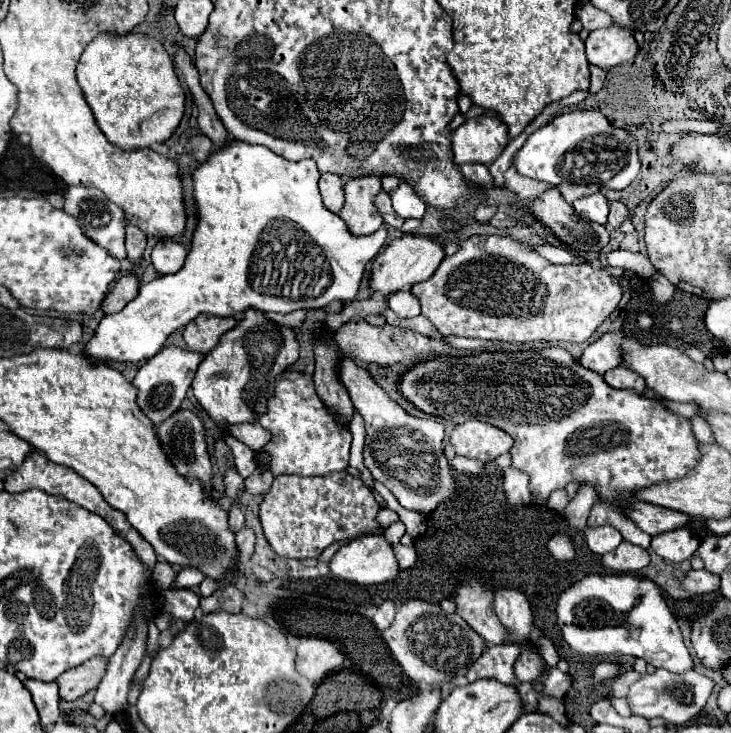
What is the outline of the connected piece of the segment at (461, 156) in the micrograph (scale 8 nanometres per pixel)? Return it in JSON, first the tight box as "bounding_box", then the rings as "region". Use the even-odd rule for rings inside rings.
{"bounding_box":[451,115,509,163],"region":[[[495,115],[467,119],[451,137],[455,163],[493,163],[509,143],[507,125]]]}

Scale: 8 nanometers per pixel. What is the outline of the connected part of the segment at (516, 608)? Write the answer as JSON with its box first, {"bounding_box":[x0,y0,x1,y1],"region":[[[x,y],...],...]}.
{"bounding_box":[493,589,533,639],"region":[[[497,589],[493,609],[499,621],[509,629],[511,639],[527,639],[533,627],[531,607],[523,593],[515,589]]]}

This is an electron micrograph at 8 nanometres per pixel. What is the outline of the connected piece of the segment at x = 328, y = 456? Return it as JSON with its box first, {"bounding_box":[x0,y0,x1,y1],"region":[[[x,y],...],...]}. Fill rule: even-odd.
{"bounding_box":[255,371,353,477],"region":[[[283,371],[275,379],[275,391],[267,401],[267,411],[261,415],[257,413],[255,423],[271,433],[271,441],[259,453],[267,457],[267,469],[273,477],[285,473],[323,477],[333,471],[349,469],[349,447],[353,439],[349,423],[343,423],[337,413],[327,411],[327,405],[317,395],[311,375]]]}

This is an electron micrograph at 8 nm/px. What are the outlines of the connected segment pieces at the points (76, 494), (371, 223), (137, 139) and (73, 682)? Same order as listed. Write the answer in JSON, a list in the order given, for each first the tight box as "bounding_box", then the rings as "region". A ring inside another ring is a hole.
[{"bounding_box":[5,451,157,571],"region":[[[35,451],[29,459],[25,459],[25,463],[17,469],[17,473],[13,473],[13,475],[5,481],[5,491],[9,491],[9,493],[23,493],[23,491],[29,491],[29,489],[41,489],[41,491],[45,491],[45,493],[49,493],[49,495],[65,497],[67,501],[73,501],[73,503],[89,509],[91,513],[101,515],[101,517],[115,529],[115,533],[117,533],[119,537],[123,537],[127,543],[131,543],[133,551],[137,553],[137,557],[139,557],[139,561],[145,565],[145,569],[153,571],[153,567],[155,567],[155,563],[157,563],[157,557],[155,557],[153,547],[149,547],[149,543],[147,543],[137,531],[133,531],[133,527],[129,527],[129,523],[127,523],[127,519],[125,519],[125,515],[123,515],[121,511],[115,511],[113,507],[109,507],[109,503],[105,503],[103,495],[101,495],[87,479],[81,479],[75,471],[69,471],[67,467],[57,467],[55,463],[49,463],[49,459],[45,459],[45,455],[41,455],[41,453]]]},{"bounding_box":[339,179,383,235],"region":[[[349,179],[345,183],[345,205],[339,217],[347,223],[353,235],[369,235],[383,225],[373,199],[381,191],[381,179]]]},{"bounding_box":[77,33,185,149],"region":[[[141,33],[97,35],[77,65],[77,83],[105,137],[121,149],[163,143],[177,129],[185,111],[185,93],[163,45]]]},{"bounding_box":[57,659,107,701],"region":[[[89,659],[89,663],[81,663],[81,667],[73,667],[73,671],[65,671],[57,679],[59,685],[59,695],[65,701],[75,701],[83,697],[87,691],[97,689],[99,681],[103,679],[107,671],[107,659]]]}]

